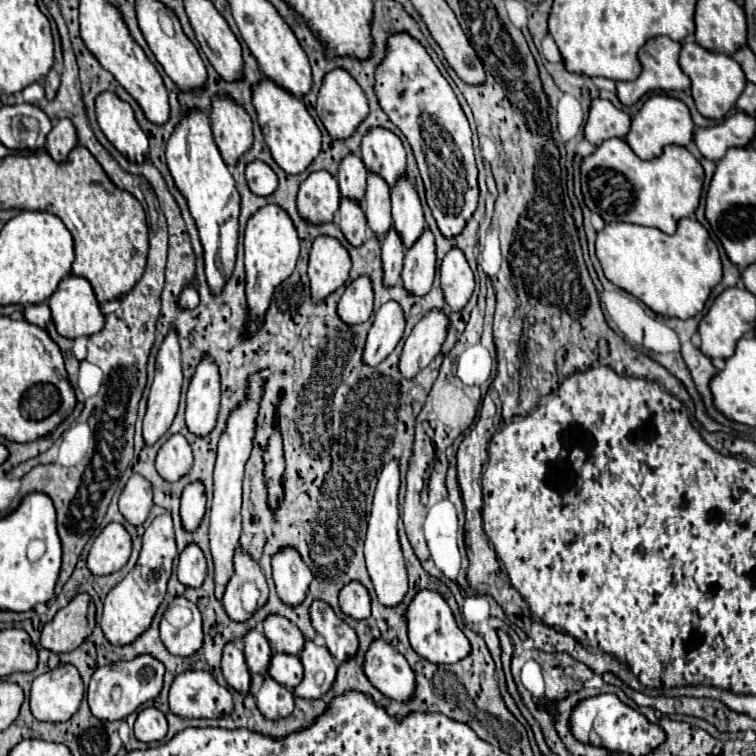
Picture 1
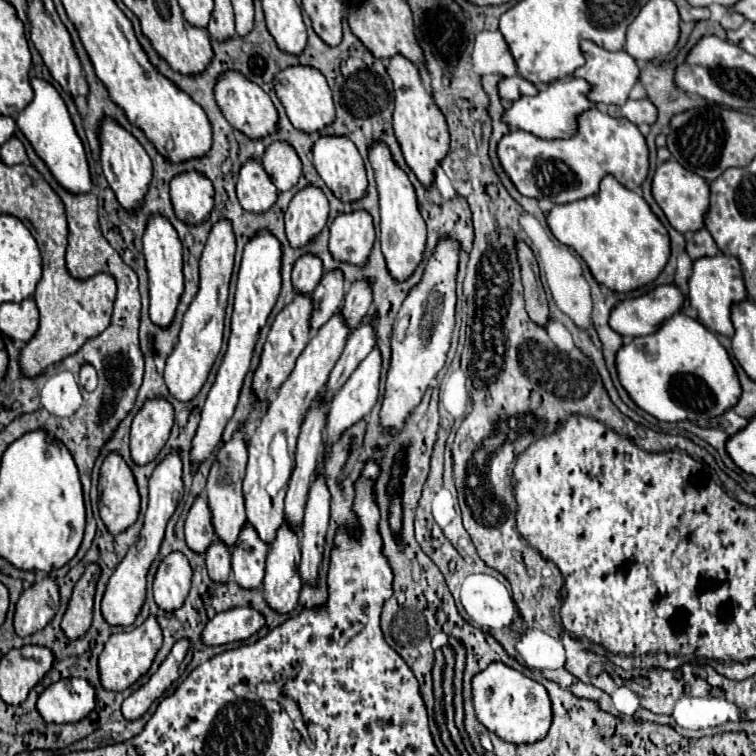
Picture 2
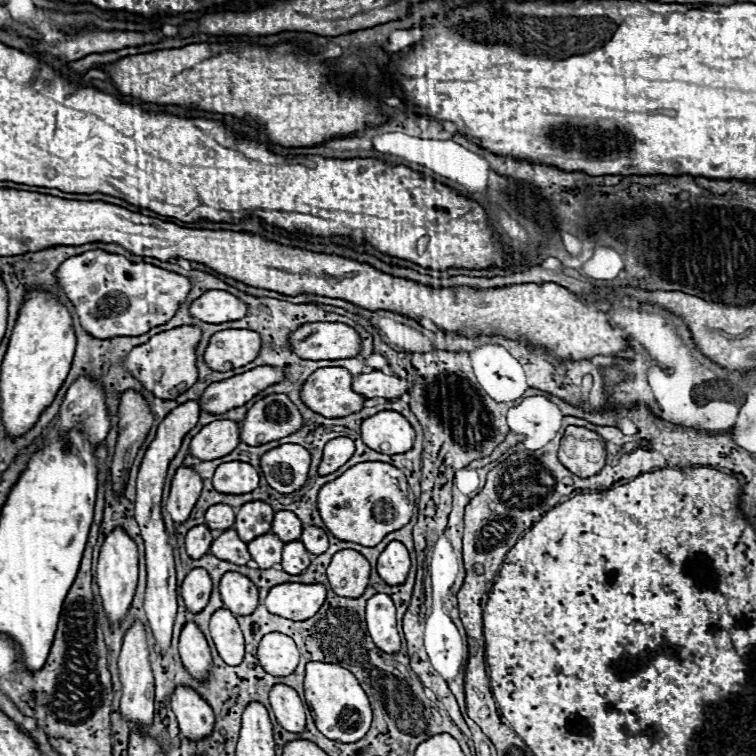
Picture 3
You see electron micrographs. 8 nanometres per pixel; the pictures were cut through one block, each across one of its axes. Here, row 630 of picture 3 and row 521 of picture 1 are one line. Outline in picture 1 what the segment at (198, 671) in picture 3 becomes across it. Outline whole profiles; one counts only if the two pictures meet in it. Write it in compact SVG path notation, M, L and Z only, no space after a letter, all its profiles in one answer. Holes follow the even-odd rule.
M200 482L188 484L180 498L180 518L186 532L194 532L200 526L204 518L204 510L206 510L204 486Z

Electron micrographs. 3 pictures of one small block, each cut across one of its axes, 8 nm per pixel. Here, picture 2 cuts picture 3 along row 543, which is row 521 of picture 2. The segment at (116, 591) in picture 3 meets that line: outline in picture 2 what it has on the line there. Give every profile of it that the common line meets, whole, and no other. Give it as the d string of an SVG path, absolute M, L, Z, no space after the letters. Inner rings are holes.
M110 452L100 468L100 518L110 534L118 534L132 526L140 512L140 494L136 478L118 452Z

